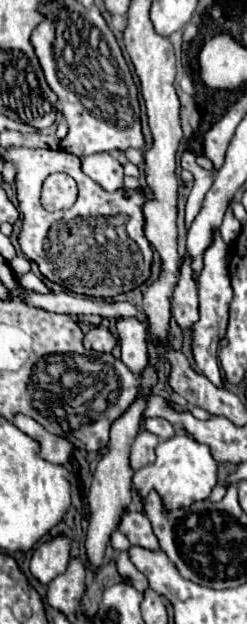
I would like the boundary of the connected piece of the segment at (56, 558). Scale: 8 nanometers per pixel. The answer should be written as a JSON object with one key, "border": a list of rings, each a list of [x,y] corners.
{"border":[[[65,536],[53,538],[49,542],[43,542],[35,548],[29,570],[31,574],[43,584],[47,586],[53,578],[57,578],[59,574],[65,572],[67,564],[69,564],[69,540]]]}

